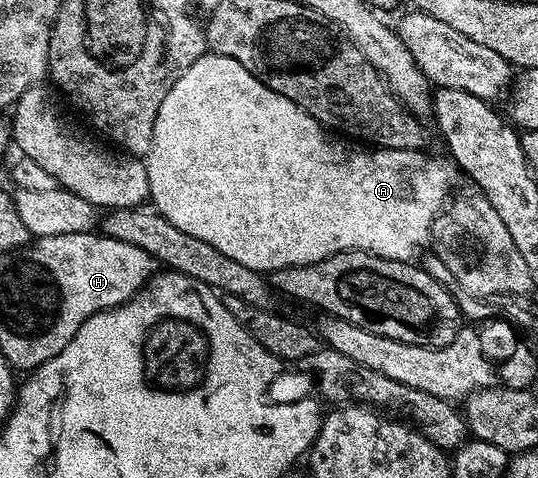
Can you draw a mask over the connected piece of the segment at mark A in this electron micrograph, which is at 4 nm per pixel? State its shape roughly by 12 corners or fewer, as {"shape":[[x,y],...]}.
{"shape":[[238,60],[166,92],[150,202],[251,270],[412,262],[423,149],[348,150]]}

